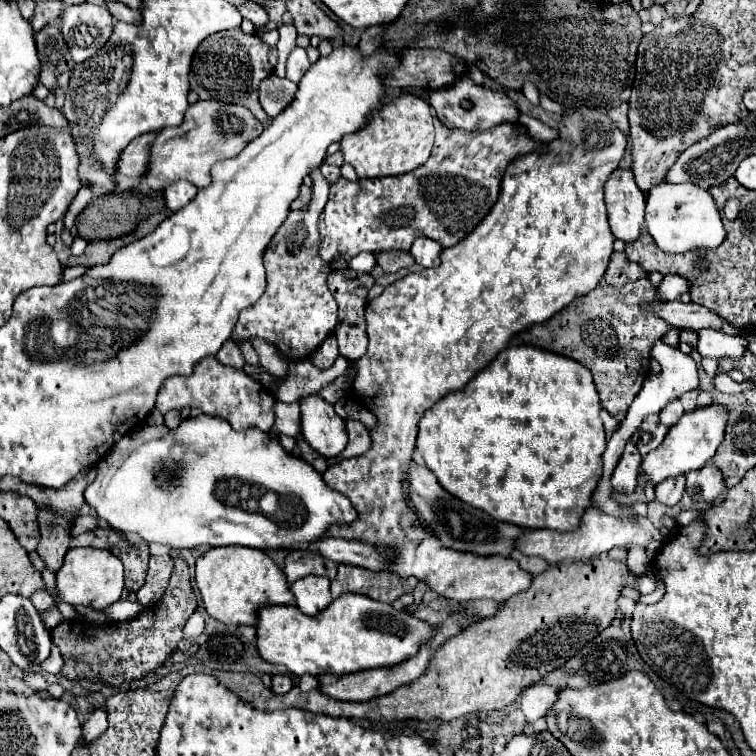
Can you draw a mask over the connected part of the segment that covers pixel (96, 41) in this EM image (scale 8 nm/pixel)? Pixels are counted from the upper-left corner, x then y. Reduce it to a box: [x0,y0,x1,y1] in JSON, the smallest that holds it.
[59,4,113,62]

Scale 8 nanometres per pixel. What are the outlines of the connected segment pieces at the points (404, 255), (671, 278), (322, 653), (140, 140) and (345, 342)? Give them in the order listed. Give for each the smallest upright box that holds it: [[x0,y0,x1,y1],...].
[[375,252,415,272],[659,274,691,300],[257,594,433,676],[115,132,155,190],[329,268,375,360]]

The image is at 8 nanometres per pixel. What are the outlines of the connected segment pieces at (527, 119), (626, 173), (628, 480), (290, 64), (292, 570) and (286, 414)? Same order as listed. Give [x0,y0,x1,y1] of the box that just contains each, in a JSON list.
[[519,116,559,142],[605,168,645,242],[611,440,641,494],[287,48,311,84],[283,550,337,584],[269,402,299,436]]

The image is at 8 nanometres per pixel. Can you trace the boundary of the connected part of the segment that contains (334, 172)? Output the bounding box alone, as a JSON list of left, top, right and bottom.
[321,162,341,184]

